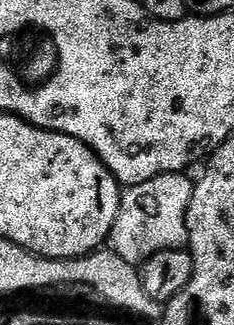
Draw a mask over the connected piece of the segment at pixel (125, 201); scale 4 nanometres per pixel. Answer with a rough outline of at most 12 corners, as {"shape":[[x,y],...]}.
{"shape":[[160,174],[122,193],[108,249],[181,250],[195,185]]}

